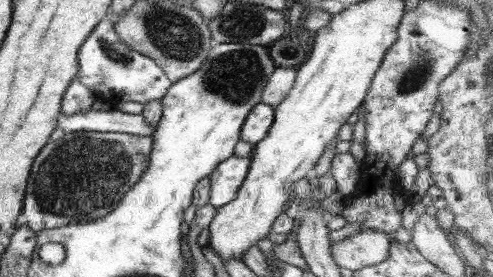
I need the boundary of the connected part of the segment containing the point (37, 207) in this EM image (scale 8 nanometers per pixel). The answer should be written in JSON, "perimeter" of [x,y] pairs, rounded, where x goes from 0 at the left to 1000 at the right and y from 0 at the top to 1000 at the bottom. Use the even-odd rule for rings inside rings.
{"perimeter":[[[174,469],[132,480],[118,505],[97,509],[69,574],[34,816],[57,816],[75,841],[89,827],[122,823],[215,780],[243,736],[247,708],[284,650],[288,625],[304,599],[308,527],[306,491]]]}

